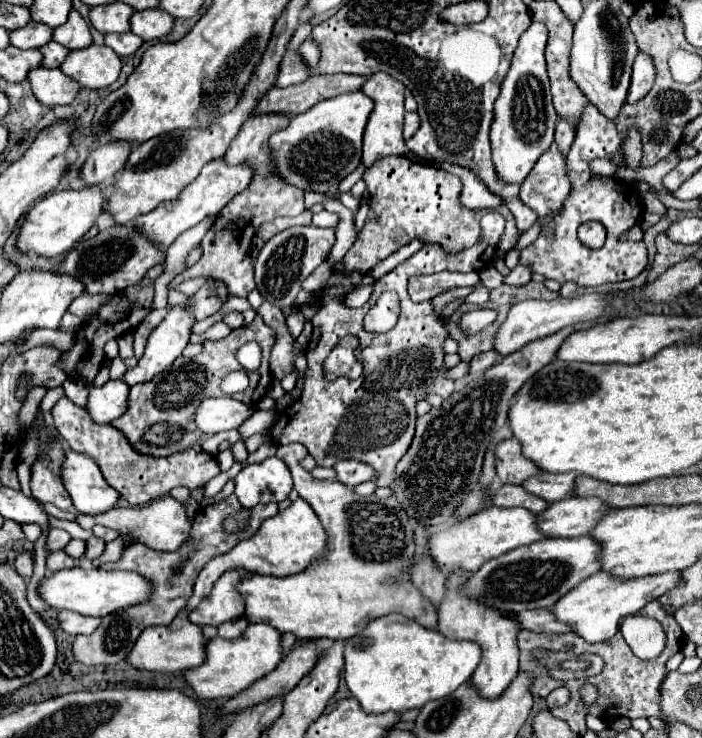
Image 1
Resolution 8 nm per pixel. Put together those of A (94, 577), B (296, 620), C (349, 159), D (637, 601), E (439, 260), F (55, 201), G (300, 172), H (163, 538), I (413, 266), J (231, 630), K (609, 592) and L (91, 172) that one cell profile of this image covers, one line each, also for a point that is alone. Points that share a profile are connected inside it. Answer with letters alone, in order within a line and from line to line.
A
B
C G
D K
E I
F
H
J
L

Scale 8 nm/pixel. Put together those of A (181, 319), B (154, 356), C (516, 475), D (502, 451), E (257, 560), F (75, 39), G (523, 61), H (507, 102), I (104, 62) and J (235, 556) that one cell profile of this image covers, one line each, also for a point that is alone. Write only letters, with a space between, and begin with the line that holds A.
A B
C D
E J
F
G H
I

